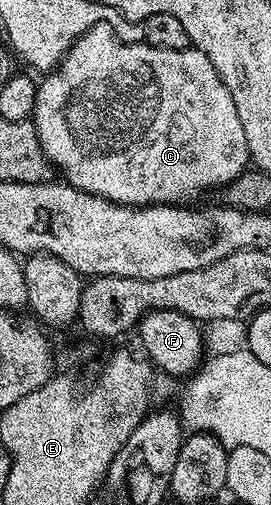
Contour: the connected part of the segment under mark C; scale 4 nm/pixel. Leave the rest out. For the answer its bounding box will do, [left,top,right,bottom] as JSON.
[33,23,249,207]

